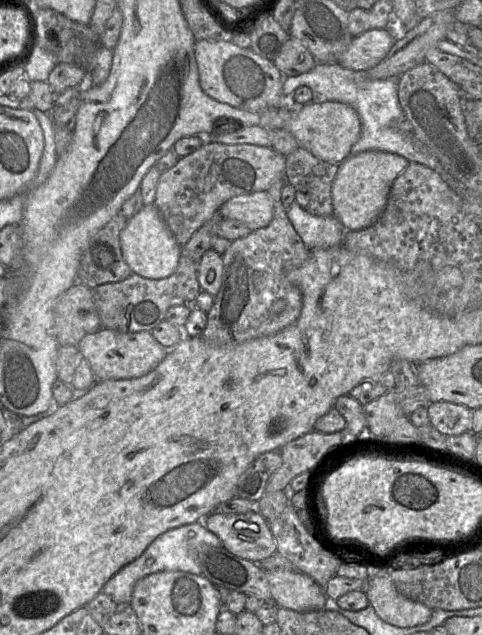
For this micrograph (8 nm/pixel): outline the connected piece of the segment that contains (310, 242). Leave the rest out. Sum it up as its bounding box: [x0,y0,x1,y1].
[286,202,346,249]

